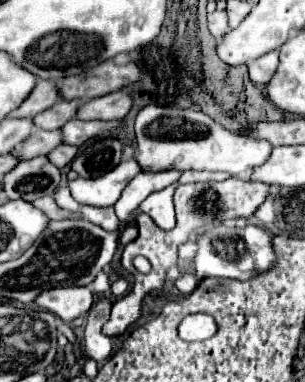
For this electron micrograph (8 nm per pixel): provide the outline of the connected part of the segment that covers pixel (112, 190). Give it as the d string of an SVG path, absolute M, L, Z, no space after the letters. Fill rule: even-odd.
M136 160L120 162L116 168L106 172L106 176L96 178L76 178L68 182L68 188L76 202L90 206L114 206L120 198L124 186L140 172Z

